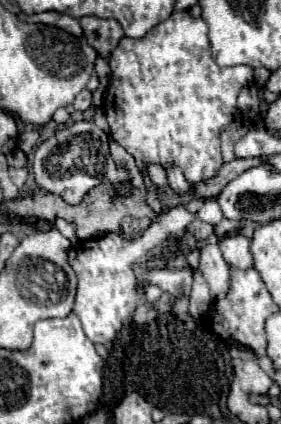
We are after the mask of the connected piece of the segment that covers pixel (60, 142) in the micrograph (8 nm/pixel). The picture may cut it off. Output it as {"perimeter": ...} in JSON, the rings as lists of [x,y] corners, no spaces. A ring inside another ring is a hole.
{"perimeter":[[[76,121],[62,131],[56,131],[54,137],[46,139],[38,145],[34,163],[32,163],[34,179],[38,187],[48,193],[60,195],[66,203],[80,203],[80,199],[96,185],[110,181],[122,181],[128,173],[116,169],[112,155],[108,151],[108,133],[98,129],[92,121]]]}

